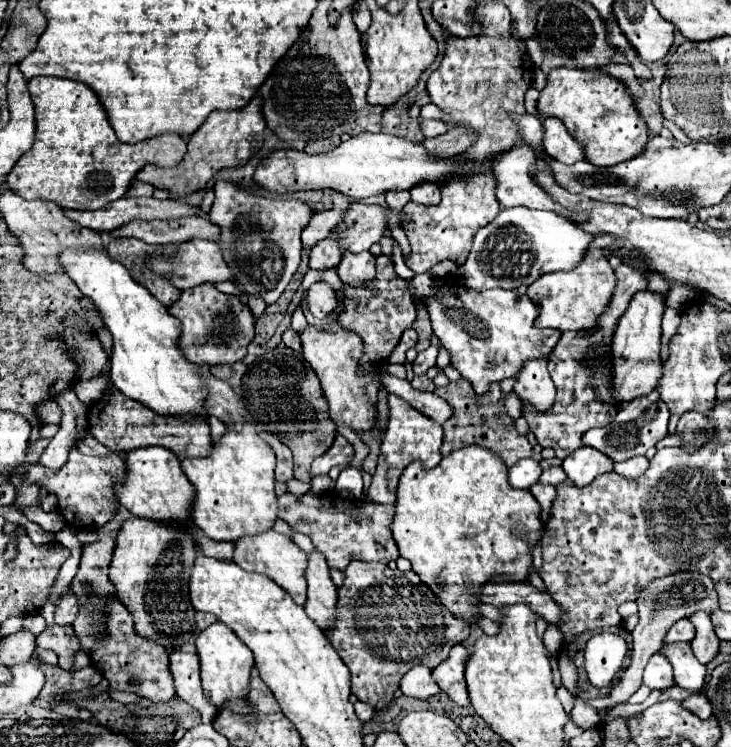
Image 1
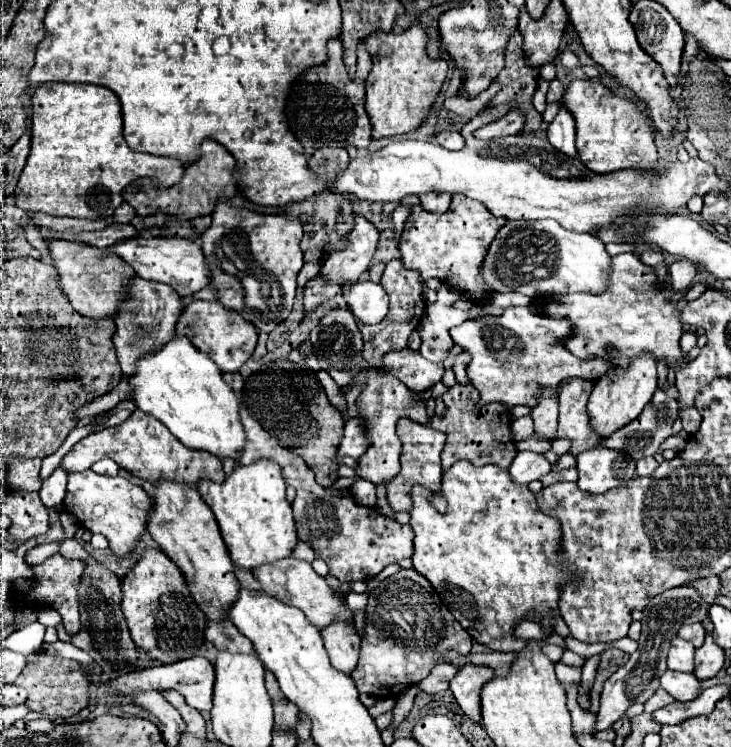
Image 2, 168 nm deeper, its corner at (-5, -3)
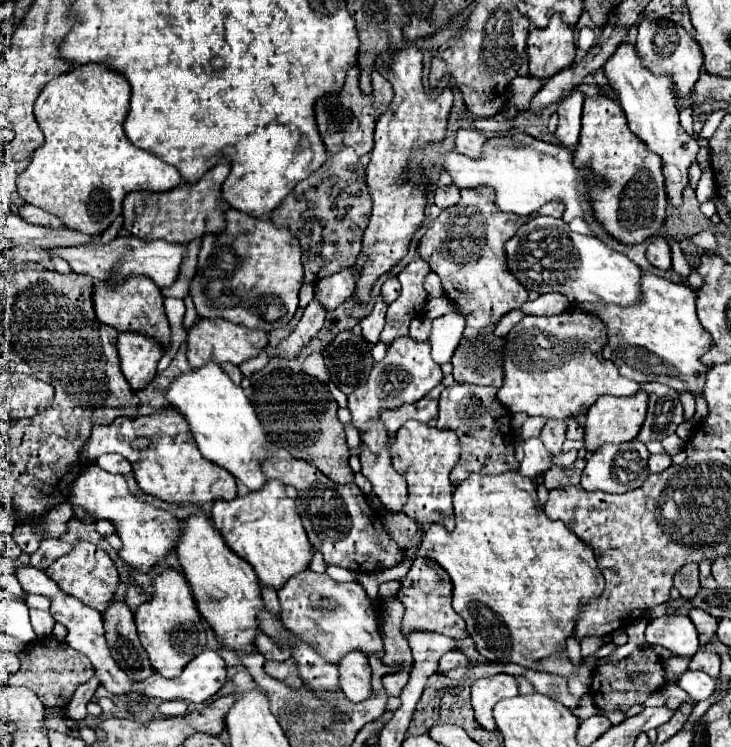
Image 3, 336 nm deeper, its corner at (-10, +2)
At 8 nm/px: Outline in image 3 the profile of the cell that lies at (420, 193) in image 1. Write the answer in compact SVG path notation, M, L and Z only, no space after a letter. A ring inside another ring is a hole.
M448 185L448 187L438 187L436 189L436 195L434 195L434 201L440 209L446 209L446 207L452 207L460 201L460 189L456 185Z

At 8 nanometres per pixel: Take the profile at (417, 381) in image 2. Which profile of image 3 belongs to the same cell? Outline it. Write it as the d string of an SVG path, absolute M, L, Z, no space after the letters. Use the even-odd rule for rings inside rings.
M398 337L394 345L388 347L388 353L382 361L378 361L366 385L358 387L354 393L348 395L348 409L352 413L352 425L360 431L360 439L370 449L370 453L378 453L384 447L388 447L390 435L386 429L382 429L382 421L378 421L378 413L382 409L396 409L398 405L414 403L422 399L430 389L434 389L442 381L440 365L430 357L430 345L428 343L416 343L412 337Z

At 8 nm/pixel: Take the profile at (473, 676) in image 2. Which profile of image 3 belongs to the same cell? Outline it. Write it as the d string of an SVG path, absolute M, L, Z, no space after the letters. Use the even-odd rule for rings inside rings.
M492 675L478 679L472 685L472 707L476 711L476 721L486 729L486 731L496 731L496 723L492 717L492 709L500 699L506 697L516 697L518 693L518 681L512 675Z

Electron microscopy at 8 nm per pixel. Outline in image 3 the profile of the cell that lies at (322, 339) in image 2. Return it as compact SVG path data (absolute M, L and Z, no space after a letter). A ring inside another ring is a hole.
M358 331L338 333L322 355L332 383L346 395L366 383L374 365L372 345L368 345Z

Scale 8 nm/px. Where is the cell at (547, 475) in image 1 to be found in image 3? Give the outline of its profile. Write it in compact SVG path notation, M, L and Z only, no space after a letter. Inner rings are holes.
M576 459L572 465L568 467L558 467L558 465L552 465L546 473L544 473L544 485L548 491L552 489L560 489L560 487L566 487L566 485L576 485L580 483L580 475L584 471L584 465L586 461L584 459Z

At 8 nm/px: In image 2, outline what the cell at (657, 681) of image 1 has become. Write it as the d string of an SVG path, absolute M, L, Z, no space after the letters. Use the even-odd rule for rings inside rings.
M665 670L661 676L661 686L675 698L681 702L693 700L699 694L699 680L693 674L683 674L683 672L673 672L673 670Z

